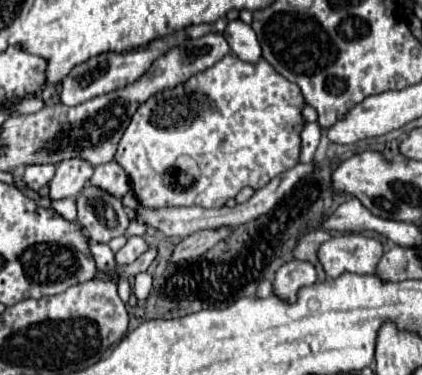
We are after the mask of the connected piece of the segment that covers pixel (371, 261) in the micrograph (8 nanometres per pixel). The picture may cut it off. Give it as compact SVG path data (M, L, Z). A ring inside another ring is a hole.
M363 234L333 236L319 248L319 260L329 278L337 278L343 272L373 274L381 256L383 244Z

